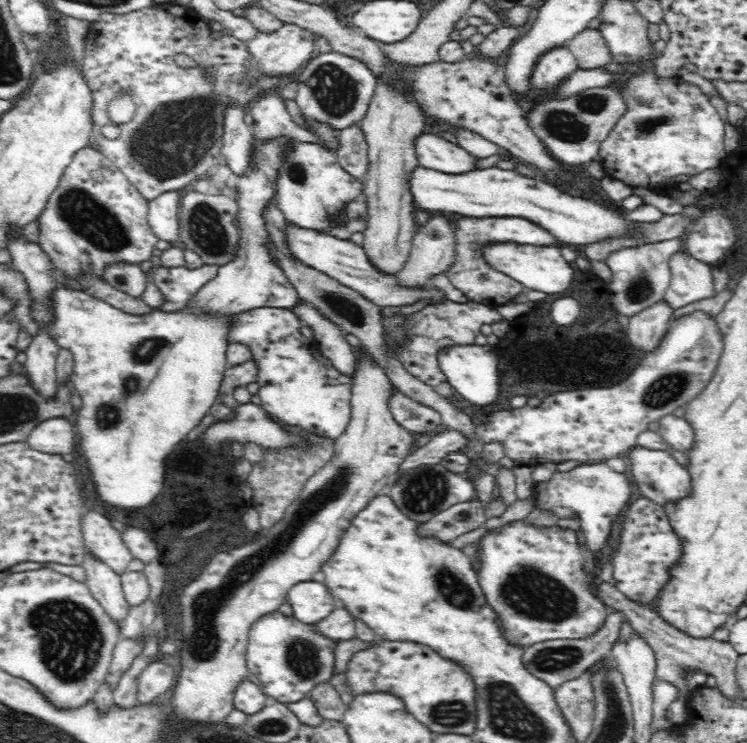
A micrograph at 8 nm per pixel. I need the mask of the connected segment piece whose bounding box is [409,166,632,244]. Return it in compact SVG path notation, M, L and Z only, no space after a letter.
M497 166L474 169L466 174L448 175L416 167L410 174L410 193L416 208L434 211L458 212L466 217L518 217L542 226L562 242L588 244L602 239L632 236L628 220L622 220L616 212L610 212L594 201L574 196L550 185L546 180L522 176L512 169Z

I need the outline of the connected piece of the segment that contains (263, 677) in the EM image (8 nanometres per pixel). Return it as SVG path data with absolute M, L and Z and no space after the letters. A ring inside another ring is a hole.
M276 611L262 616L249 630L247 668L271 701L300 702L318 684L326 684L334 678L338 642L320 633L316 625L299 622L294 616Z

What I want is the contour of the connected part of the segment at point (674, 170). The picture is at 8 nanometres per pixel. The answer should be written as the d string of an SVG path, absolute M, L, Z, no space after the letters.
M654 68L652 73L646 72L646 76L640 76L640 78L632 76L630 80L622 80L619 83L624 84L628 92L628 102L632 112L626 112L616 122L615 128L610 131L599 148L606 170L612 178L622 180L632 188L636 186L648 188L652 182L652 190L658 190L658 184L662 184L666 178L700 174L704 170L717 168L722 160L729 156L725 151L726 134L722 116L698 86L687 84L677 77L660 81L654 77Z

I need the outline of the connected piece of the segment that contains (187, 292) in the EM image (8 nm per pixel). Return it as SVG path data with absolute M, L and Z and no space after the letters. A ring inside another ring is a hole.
M202 264L199 268L164 268L158 267L153 272L153 283L166 297L166 304L160 308L164 311L184 310L194 299L197 292L214 280L218 273L218 266Z

